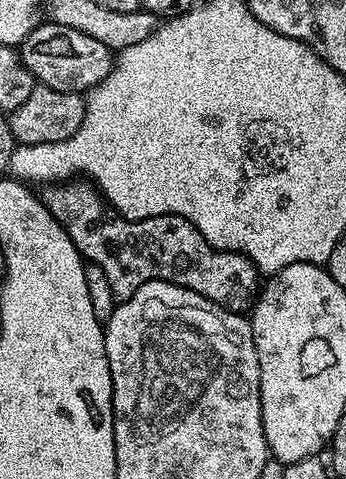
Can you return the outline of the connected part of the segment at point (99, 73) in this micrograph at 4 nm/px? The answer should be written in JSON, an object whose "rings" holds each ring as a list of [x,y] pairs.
{"rings":[[[51,22],[41,23],[25,40],[18,45],[20,63],[32,75],[33,81],[43,87],[62,90],[63,92],[87,93],[101,84],[110,74],[114,63],[113,49],[102,46],[98,38],[90,38],[90,34],[78,34],[78,30],[70,30],[70,26],[58,26]]]}

